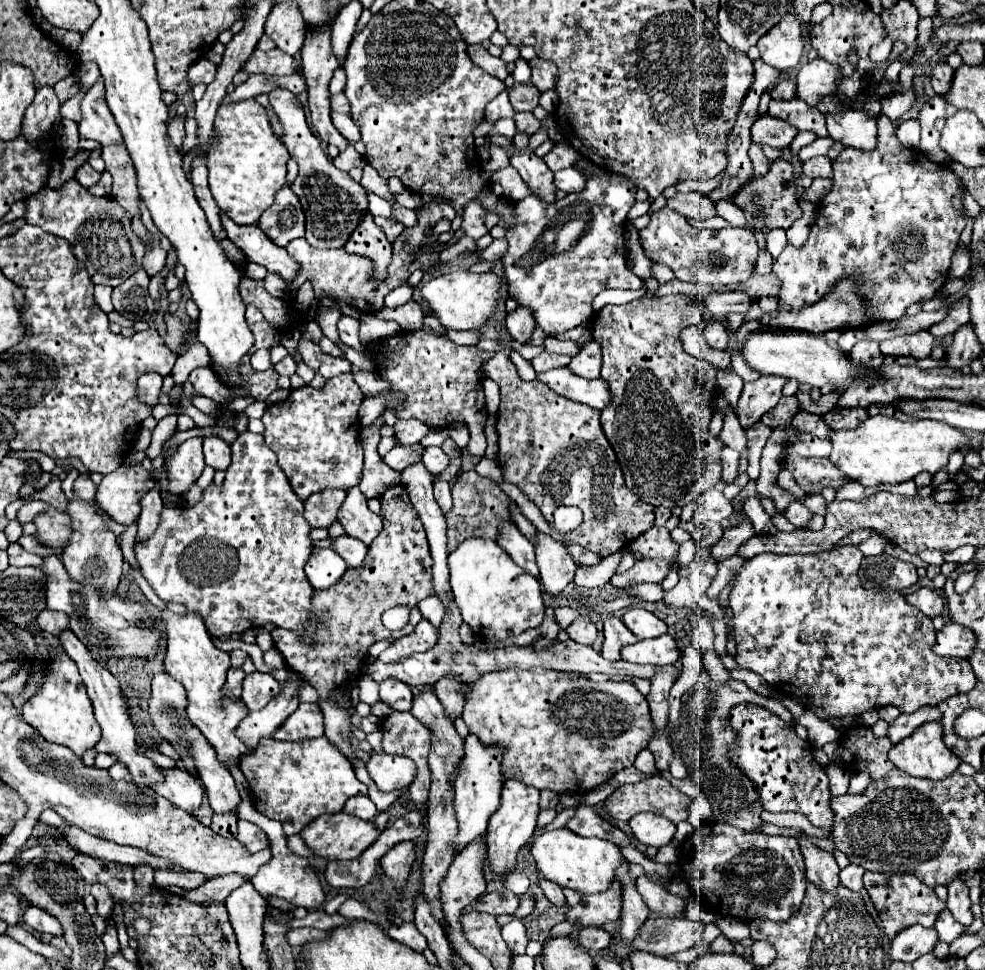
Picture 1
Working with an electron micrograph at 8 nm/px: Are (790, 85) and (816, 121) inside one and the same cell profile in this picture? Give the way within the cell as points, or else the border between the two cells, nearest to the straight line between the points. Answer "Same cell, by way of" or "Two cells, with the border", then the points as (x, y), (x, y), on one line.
Two cells, with the border (772, 99), (786, 101), (792, 100), (792, 98), (797, 97)

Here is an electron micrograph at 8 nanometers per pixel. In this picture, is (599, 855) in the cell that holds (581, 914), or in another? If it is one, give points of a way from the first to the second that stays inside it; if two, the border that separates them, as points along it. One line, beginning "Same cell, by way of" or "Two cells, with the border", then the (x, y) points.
Two cells, with the border (582, 895), (599, 894), (605, 892), (606, 890), (609, 890), (609, 887), (615, 881)

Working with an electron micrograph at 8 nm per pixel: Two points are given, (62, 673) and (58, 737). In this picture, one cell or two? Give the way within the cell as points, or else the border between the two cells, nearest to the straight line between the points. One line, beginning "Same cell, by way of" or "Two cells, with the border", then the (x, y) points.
Same cell, by way of (62, 705)

